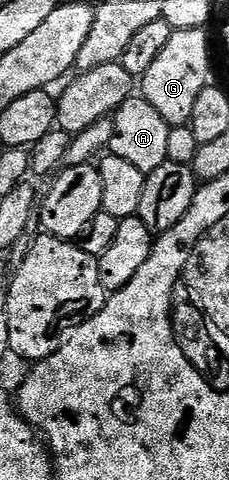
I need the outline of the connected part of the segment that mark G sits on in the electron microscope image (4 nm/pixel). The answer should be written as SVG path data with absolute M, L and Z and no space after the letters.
M203 29L188 31L172 30L169 45L157 56L157 61L149 65L149 69L141 77L141 95L165 117L172 127L182 127L190 120L193 105L201 89L209 86L207 79L211 75L211 47L207 44L208 32Z

